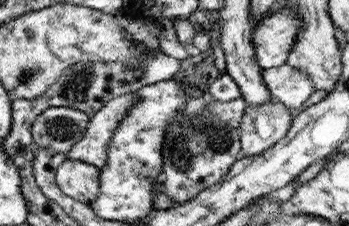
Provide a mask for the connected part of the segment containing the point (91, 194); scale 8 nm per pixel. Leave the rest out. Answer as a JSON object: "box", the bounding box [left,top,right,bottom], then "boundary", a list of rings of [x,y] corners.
{"box":[56,160,102,203],"boundary":[[[67,160],[56,175],[61,189],[82,202],[92,203],[102,192],[102,169],[81,160]]]}

